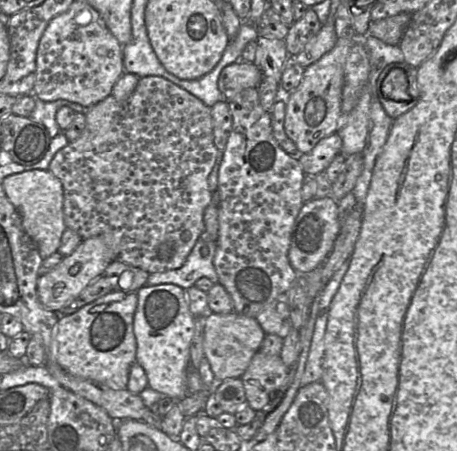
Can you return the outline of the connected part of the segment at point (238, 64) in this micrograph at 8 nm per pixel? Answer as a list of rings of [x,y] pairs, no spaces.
[[[238,60],[221,71],[217,84],[226,101],[231,101],[247,88],[258,88],[262,79],[263,73],[257,65]]]

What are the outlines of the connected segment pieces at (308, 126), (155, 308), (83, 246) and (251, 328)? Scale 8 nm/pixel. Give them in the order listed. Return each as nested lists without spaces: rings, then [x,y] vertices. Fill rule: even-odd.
[[[363,37],[338,38],[334,47],[318,61],[304,68],[298,87],[284,94],[284,130],[296,145],[299,154],[307,154],[323,138],[337,133],[341,123],[341,97],[344,81],[344,66],[350,49]]]
[[[175,284],[143,286],[137,291],[138,304],[134,314],[133,331],[137,342],[136,363],[145,370],[148,387],[176,401],[186,397],[190,345],[194,336],[195,317],[189,310],[186,290]]]
[[[98,236],[83,240],[79,246],[47,274],[37,280],[37,295],[40,303],[53,312],[67,307],[95,279],[102,276],[107,266],[113,261],[113,251]]]
[[[232,311],[229,314],[207,313],[204,329],[204,357],[210,363],[217,380],[241,378],[252,357],[260,350],[265,332],[256,318],[247,317]]]

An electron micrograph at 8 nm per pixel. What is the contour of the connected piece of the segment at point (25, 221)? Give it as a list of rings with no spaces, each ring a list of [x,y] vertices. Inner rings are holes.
[[[32,170],[7,176],[2,181],[2,186],[7,198],[20,214],[22,226],[36,244],[42,260],[58,251],[66,230],[61,182],[48,170]]]

